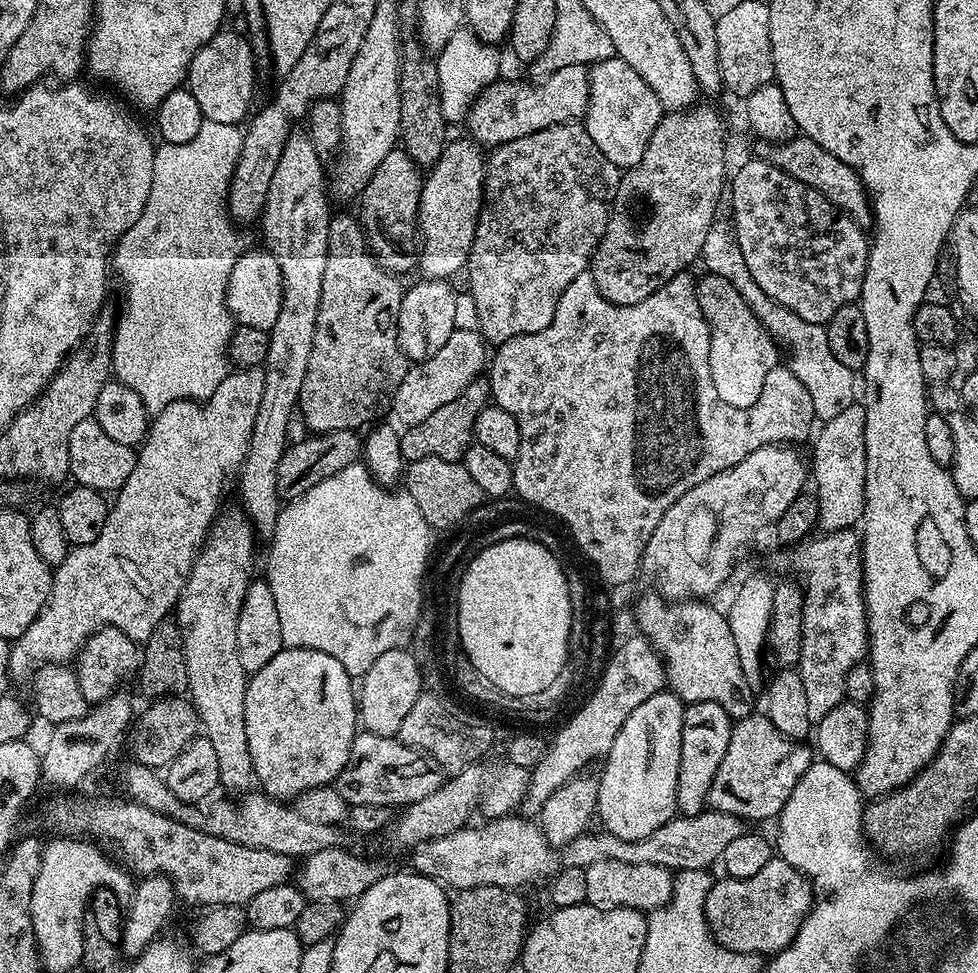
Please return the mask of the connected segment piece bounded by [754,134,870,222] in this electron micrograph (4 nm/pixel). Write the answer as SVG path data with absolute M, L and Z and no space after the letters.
M797 134L792 140L785 140L783 144L760 142L757 145L757 148L754 148L757 157L790 174L790 178L798 178L798 182L818 190L835 208L841 208L843 212L849 213L853 220L864 222L864 219L869 219L870 202L856 170L834 158L830 150L822 150L818 142L814 142L806 135Z

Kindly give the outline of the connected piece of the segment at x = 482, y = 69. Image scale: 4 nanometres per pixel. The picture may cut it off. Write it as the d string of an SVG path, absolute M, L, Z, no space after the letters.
M461 26L445 41L435 57L440 112L448 120L463 121L471 112L481 93L497 83L496 75L500 72L500 56L490 45L483 42L488 43L481 39L471 27Z

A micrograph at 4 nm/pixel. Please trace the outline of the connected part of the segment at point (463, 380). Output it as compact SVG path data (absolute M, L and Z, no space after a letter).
M457 327L448 333L446 342L439 345L426 359L413 363L402 382L392 395L391 415L401 420L401 425L417 424L430 418L434 410L446 406L446 402L454 402L462 390L478 375L478 368L484 360L485 341L479 331Z

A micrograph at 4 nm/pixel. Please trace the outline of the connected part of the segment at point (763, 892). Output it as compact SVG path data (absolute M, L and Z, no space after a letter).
M774 858L754 878L720 878L705 896L704 920L713 940L730 952L776 954L791 943L792 936L810 907L810 899L799 884L796 869Z

